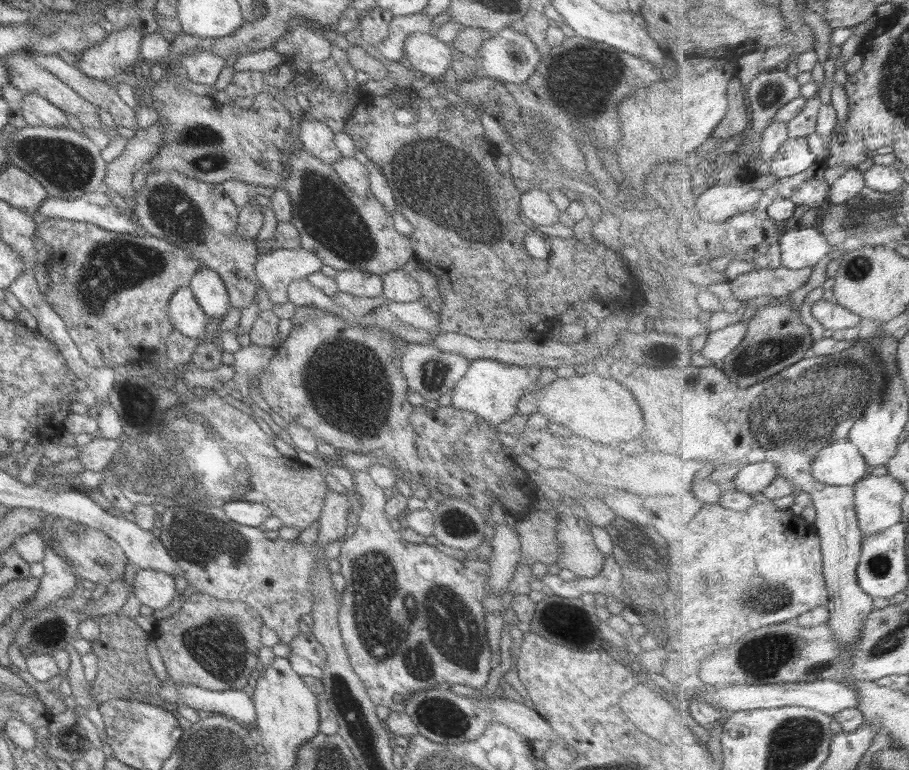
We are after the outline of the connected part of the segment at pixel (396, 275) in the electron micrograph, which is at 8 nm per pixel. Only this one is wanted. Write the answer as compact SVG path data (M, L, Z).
M402 269L389 270L381 276L380 296L391 302L413 302L422 296L414 278L407 276Z

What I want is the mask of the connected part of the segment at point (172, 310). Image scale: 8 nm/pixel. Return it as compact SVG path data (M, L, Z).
M179 287L171 296L167 305L167 320L172 329L186 338L203 339L209 319L199 309L195 297L185 287Z

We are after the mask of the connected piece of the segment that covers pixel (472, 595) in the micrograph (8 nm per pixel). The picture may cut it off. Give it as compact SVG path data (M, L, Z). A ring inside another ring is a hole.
M352 471L353 489L360 503L360 509L355 514L357 517L356 524L341 539L340 554L338 555L339 570L343 576L346 585L341 593L341 603L338 604L338 612L336 615L336 623L342 638L342 645L348 656L349 664L356 674L356 677L364 686L365 692L369 700L375 706L386 706L389 708L392 704L391 698L393 694L400 694L404 698L412 693L421 692L429 689L435 689L440 682L450 684L461 684L461 686L469 686L469 688L482 690L484 687L490 686L491 674L493 674L494 661L491 661L491 651L489 650L484 630L485 614L482 607L482 598L486 596L486 580L488 577L488 564L485 560L473 559L455 559L449 558L446 554L439 552L433 545L411 544L399 536L398 531L394 531L389 527L389 522L385 518L383 506L385 504L385 496L383 489L373 483L373 480L366 472Z

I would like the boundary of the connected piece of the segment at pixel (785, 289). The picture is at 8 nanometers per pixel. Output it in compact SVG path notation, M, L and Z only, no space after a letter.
M783 266L775 269L758 268L733 280L731 288L737 300L752 301L760 296L781 299L805 286L809 282L811 272L813 267L801 270L791 270Z

